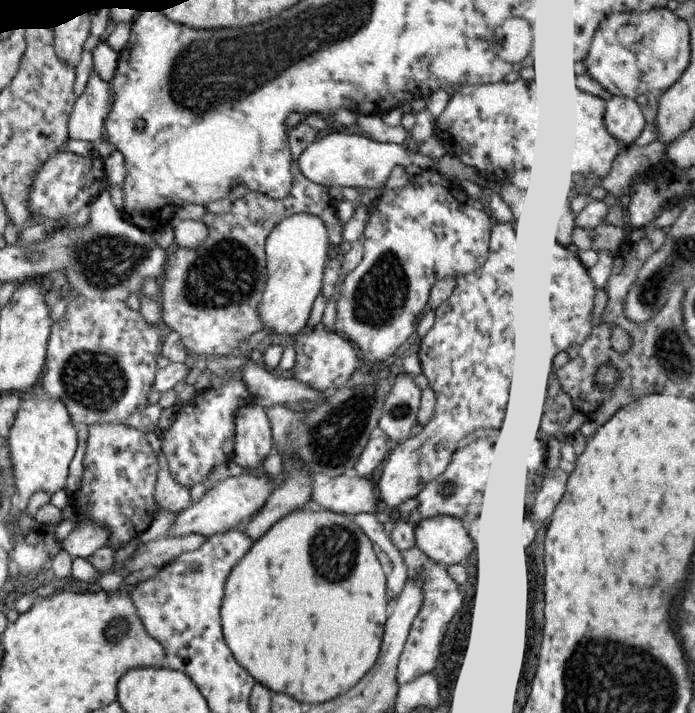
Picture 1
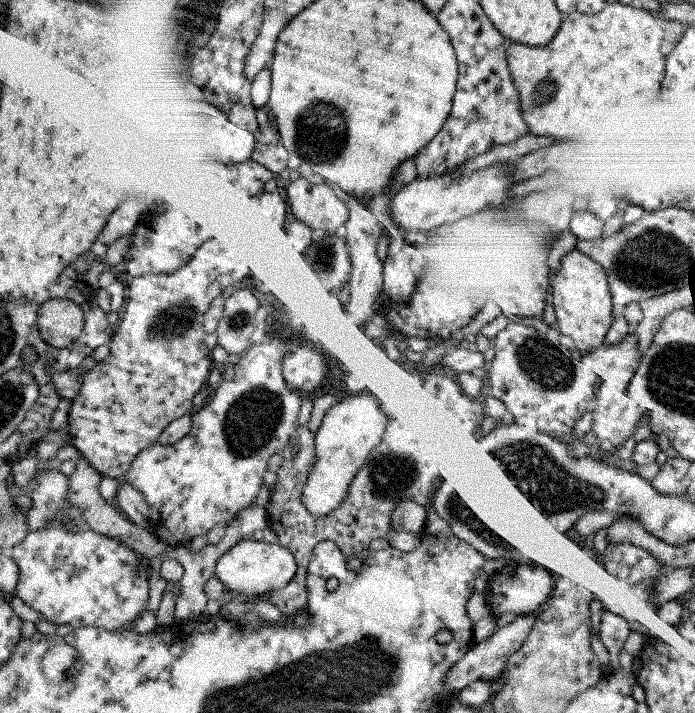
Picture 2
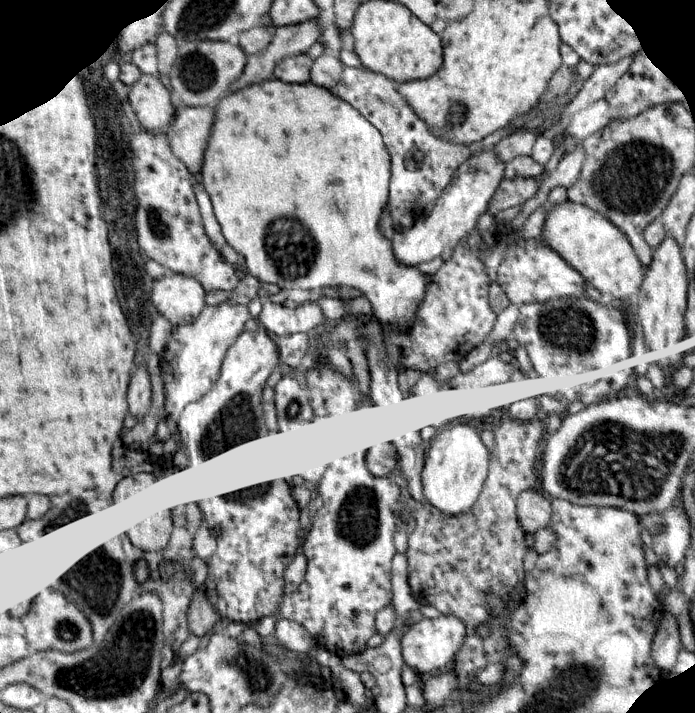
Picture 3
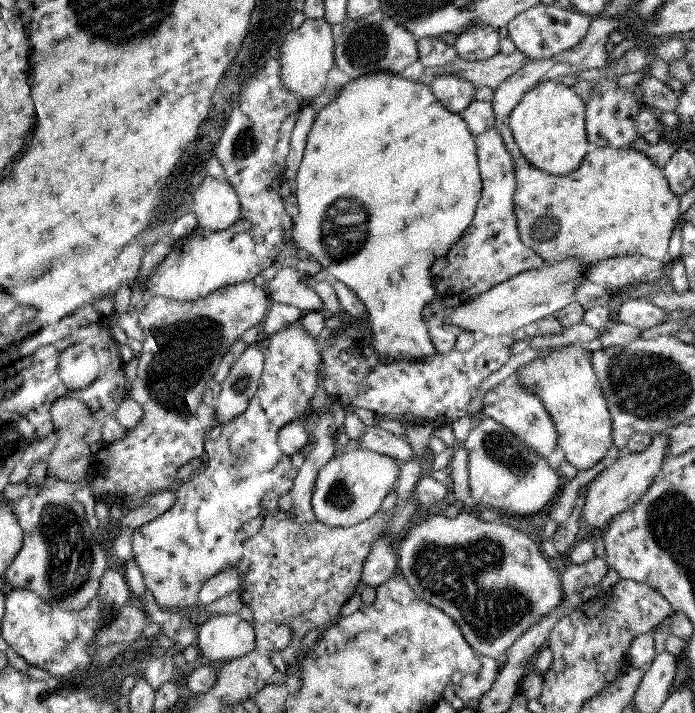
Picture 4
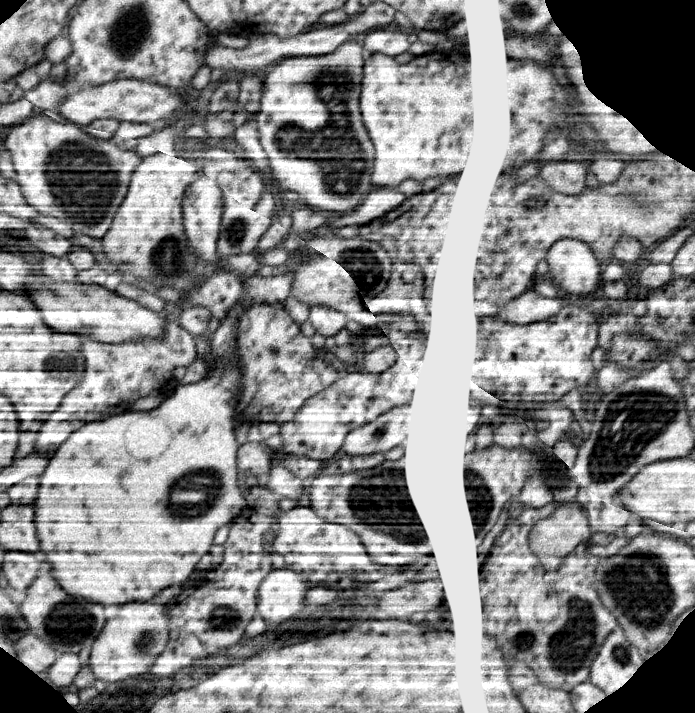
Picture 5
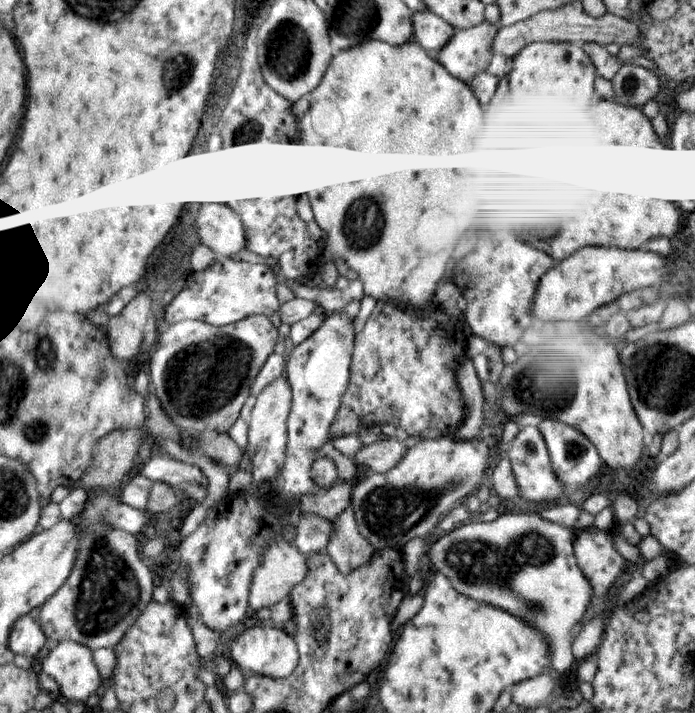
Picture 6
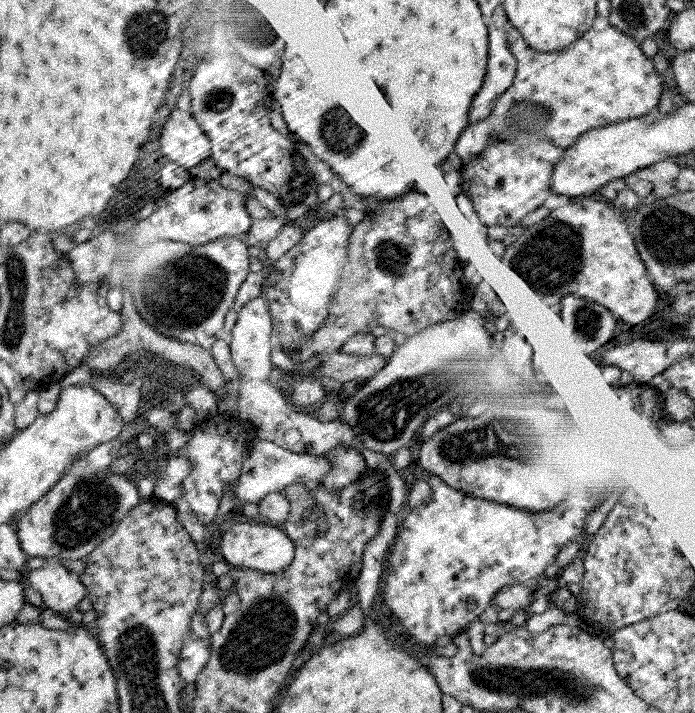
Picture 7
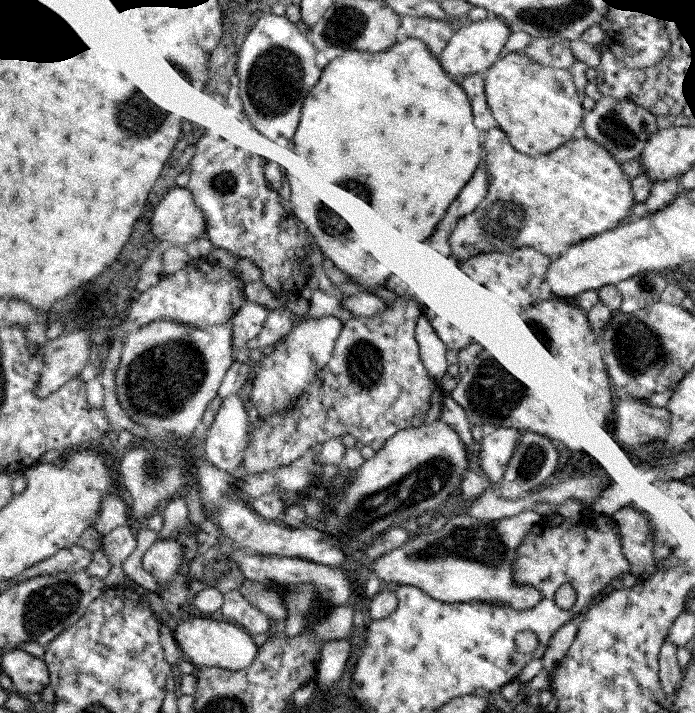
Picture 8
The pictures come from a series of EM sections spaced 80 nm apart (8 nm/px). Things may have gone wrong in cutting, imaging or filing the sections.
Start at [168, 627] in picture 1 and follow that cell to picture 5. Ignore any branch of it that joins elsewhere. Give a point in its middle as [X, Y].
[117, 376]

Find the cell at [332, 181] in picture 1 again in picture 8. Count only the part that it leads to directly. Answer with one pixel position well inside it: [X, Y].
[207, 642]

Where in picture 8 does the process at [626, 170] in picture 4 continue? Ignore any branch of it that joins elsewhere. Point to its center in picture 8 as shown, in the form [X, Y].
[545, 202]

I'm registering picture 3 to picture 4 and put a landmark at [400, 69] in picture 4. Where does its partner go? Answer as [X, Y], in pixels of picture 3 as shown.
[236, 72]

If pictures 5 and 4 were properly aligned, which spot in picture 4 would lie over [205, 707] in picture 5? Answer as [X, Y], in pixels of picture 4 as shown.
[197, 68]

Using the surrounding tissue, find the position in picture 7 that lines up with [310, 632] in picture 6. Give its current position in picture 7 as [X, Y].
[305, 529]

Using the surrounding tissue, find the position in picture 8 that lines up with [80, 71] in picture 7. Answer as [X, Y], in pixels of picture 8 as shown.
[74, 157]

